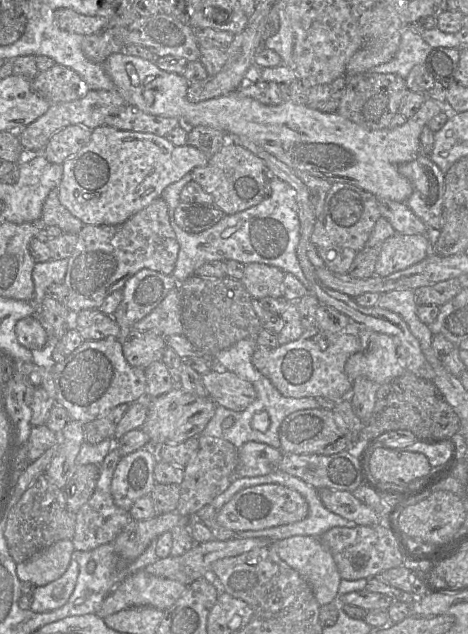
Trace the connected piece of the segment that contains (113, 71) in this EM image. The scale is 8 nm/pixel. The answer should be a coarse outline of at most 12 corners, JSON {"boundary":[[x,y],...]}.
{"boundary":[[123,51],[103,63],[127,104],[244,136],[292,170],[406,203],[398,172],[447,101],[366,129],[238,90],[192,103],[190,82]]}

